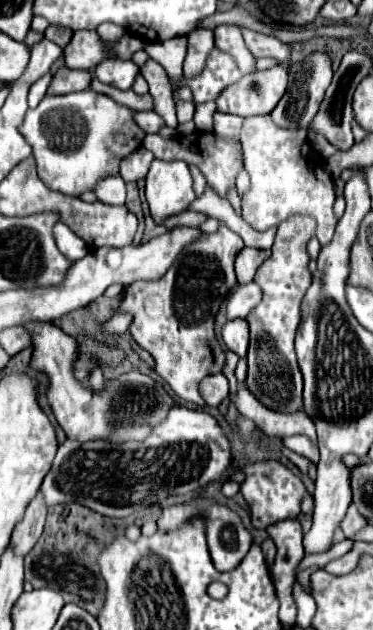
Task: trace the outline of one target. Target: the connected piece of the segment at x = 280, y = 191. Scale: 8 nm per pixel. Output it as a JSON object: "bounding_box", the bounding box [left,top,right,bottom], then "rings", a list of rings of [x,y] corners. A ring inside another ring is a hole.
{"bounding_box":[241,115,339,245],"rings":[[[269,115],[247,117],[241,131],[241,145],[245,169],[251,177],[251,187],[241,199],[243,219],[257,231],[277,227],[291,215],[311,217],[317,223],[315,235],[321,245],[331,243],[335,225],[339,223],[333,213],[335,185],[325,169],[325,159],[315,155],[305,129],[281,129]]]}

